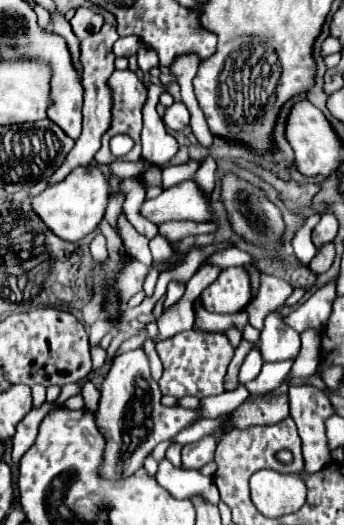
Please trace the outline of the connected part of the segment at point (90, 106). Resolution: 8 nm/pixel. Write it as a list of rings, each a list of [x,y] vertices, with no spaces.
[[[105,23],[99,33],[87,37],[81,41],[81,63],[83,63],[83,89],[85,89],[85,105],[83,105],[83,133],[81,139],[75,143],[75,147],[65,157],[63,165],[51,175],[51,183],[61,181],[67,173],[71,173],[75,167],[85,167],[93,161],[95,153],[101,149],[101,137],[111,125],[111,107],[113,107],[113,95],[109,87],[109,77],[115,71],[113,61],[113,43],[119,39],[115,27],[111,23]]]

